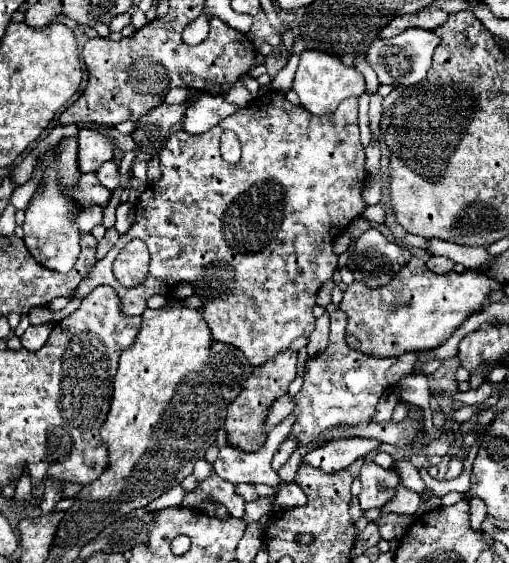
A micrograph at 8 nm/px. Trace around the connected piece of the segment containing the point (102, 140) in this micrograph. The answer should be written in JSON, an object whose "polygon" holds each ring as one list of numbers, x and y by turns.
{"polygon":[[82,127,78,133,78,159,80,159,80,171,96,171,104,161,114,157,114,139,108,135,102,135,96,129]]}

